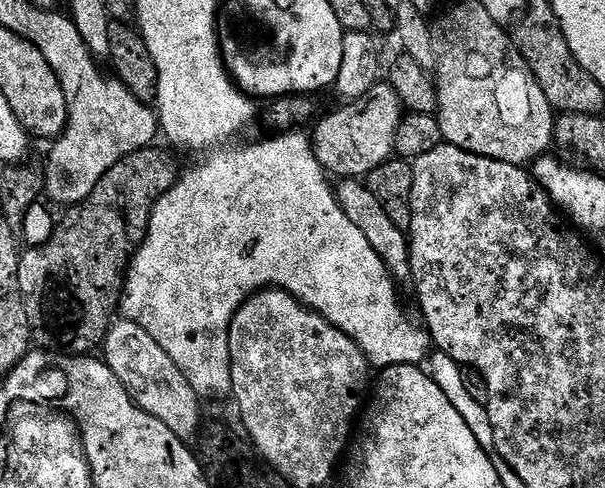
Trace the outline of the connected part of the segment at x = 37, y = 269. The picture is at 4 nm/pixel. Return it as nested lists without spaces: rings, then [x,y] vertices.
[[[148,147],[139,149],[135,153],[131,153],[127,157],[122,157],[115,166],[106,173],[97,183],[97,187],[93,187],[93,191],[84,201],[80,201],[78,205],[68,208],[67,213],[56,224],[53,235],[45,244],[36,245],[28,248],[19,259],[19,291],[18,294],[23,302],[23,310],[29,319],[29,327],[31,328],[31,340],[40,350],[50,351],[52,353],[62,353],[64,355],[87,355],[92,352],[91,348],[102,346],[103,338],[107,336],[107,330],[113,324],[113,316],[111,312],[116,312],[117,306],[121,301],[123,292],[123,276],[127,272],[128,265],[131,264],[131,258],[134,257],[139,244],[147,237],[147,228],[151,222],[151,212],[155,209],[155,204],[166,195],[169,190],[174,187],[176,181],[181,176],[181,168],[175,162],[176,154],[174,152],[166,153],[163,149],[155,149],[156,147]]]

